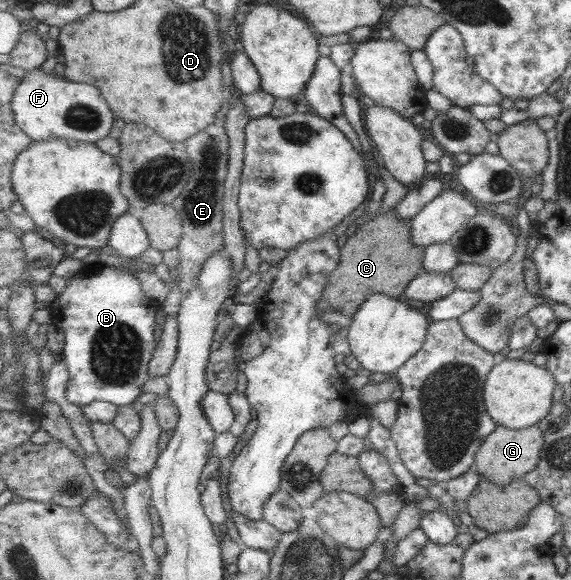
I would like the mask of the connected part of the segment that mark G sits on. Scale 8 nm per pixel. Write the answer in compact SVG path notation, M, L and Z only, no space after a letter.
M499 425L497 430L485 439L481 450L476 455L474 469L483 475L483 480L507 485L523 479L528 472L537 468L545 446L545 435L539 425L524 429L512 429Z

